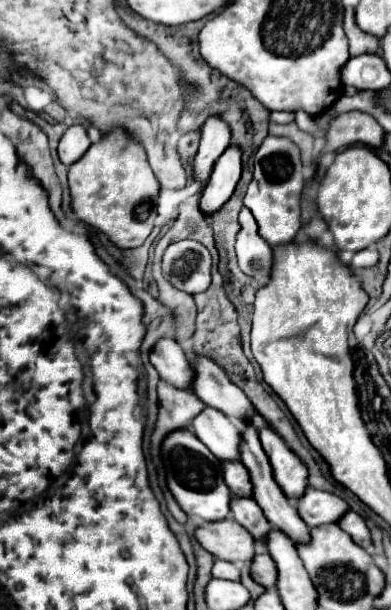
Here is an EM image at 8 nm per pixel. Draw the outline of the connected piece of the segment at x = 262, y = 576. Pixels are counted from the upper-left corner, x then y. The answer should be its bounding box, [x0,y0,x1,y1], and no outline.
[250,553,276,589]

